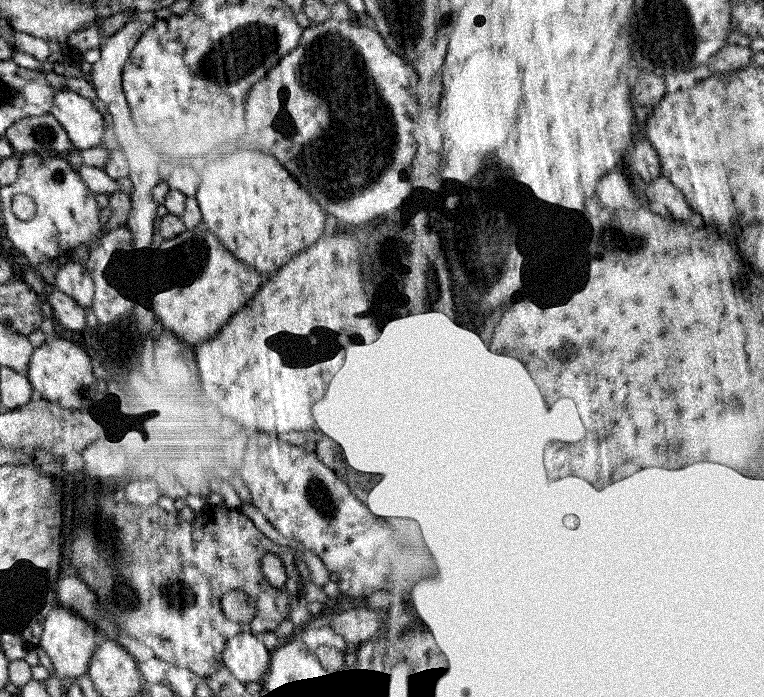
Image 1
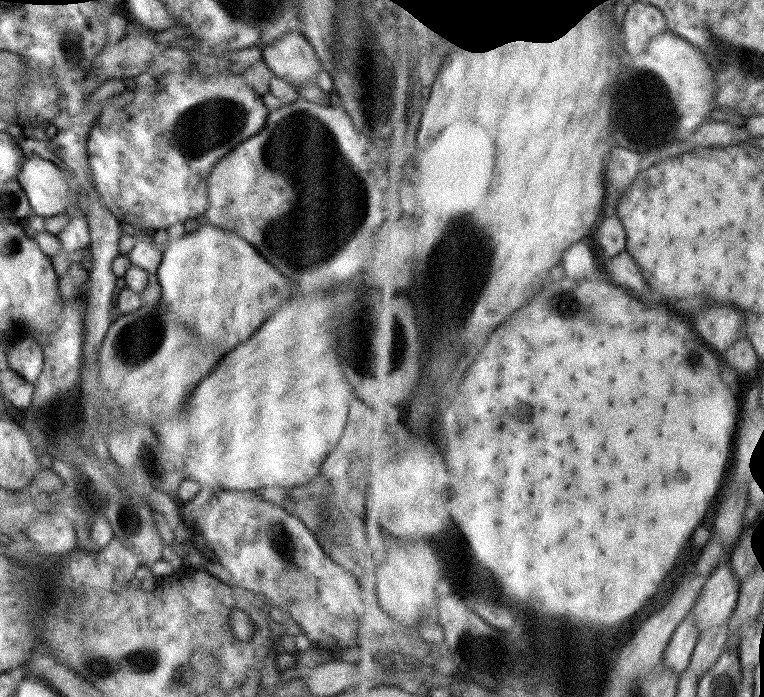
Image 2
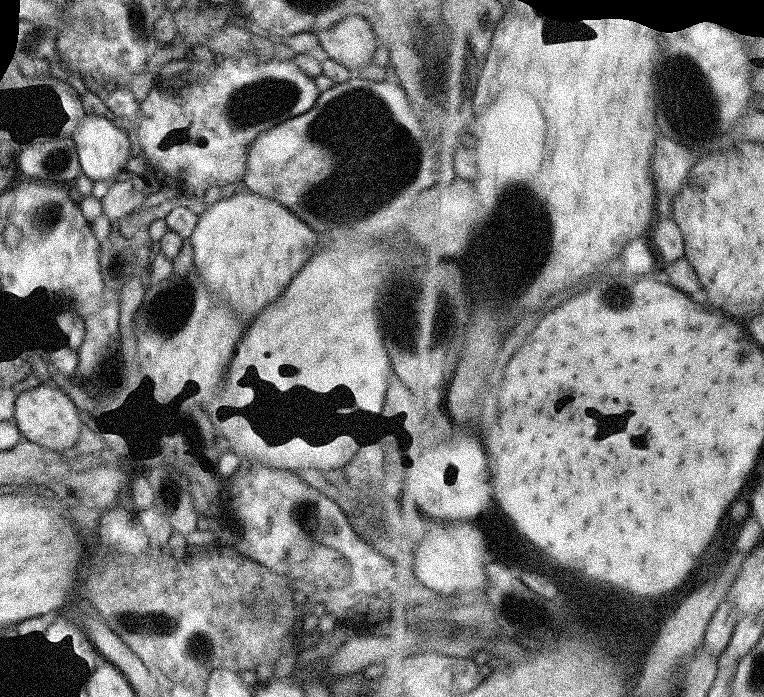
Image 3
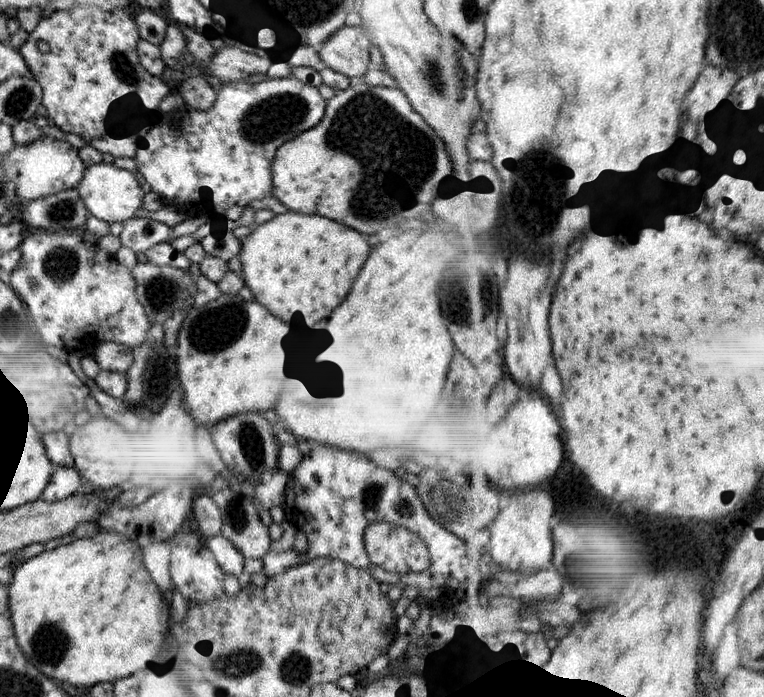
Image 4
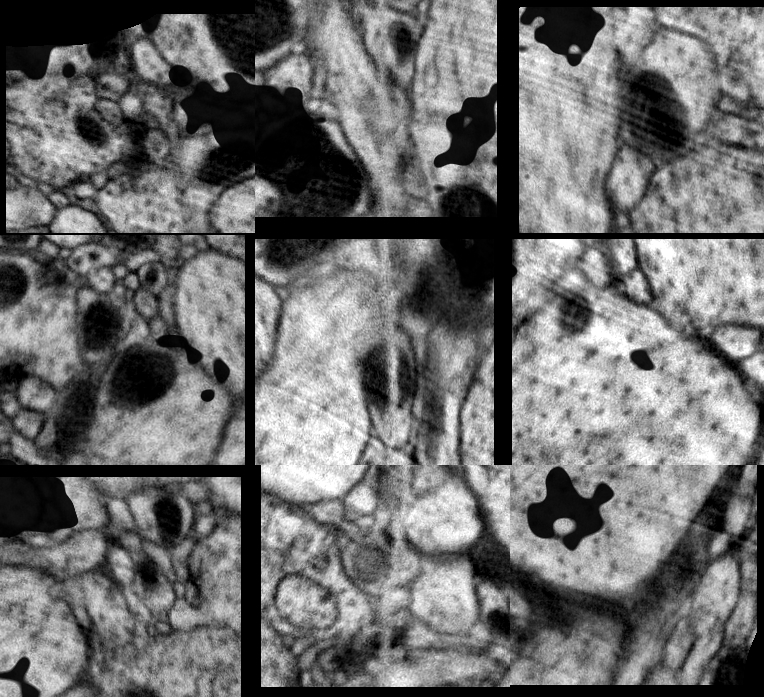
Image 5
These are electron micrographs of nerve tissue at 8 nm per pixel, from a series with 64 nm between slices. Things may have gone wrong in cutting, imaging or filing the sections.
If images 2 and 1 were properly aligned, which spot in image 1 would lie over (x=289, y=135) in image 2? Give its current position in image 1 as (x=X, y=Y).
(x=322, y=56)

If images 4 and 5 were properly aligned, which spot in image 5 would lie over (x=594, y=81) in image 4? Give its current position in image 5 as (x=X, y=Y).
(x=524, y=143)

